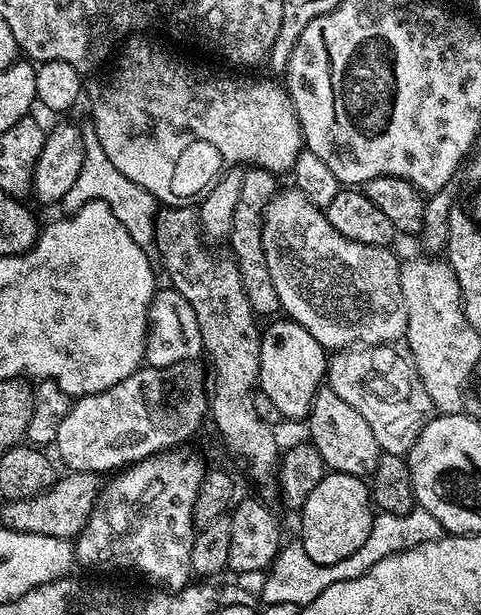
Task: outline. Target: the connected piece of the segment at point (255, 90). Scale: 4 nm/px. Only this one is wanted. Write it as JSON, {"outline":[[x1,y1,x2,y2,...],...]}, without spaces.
{"outline":[[133,35,119,46,120,58,112,69,112,74,104,81,104,86,96,93,96,102,92,105,92,121,96,124,94,136,100,140,102,151,138,187,142,187,149,195,155,197,157,202,168,207,184,207,197,199,204,198,207,193,223,179,227,173,237,167,255,167,266,169,269,173,277,175,286,174,293,168,296,158,302,150,302,138,300,136,300,124,296,118,296,112,292,106,292,100,288,97,287,88,283,84,275,85,272,81,251,81,248,77,227,77,224,73,207,73,188,61,183,61,176,53,171,53,164,45,151,41,148,35]]}

